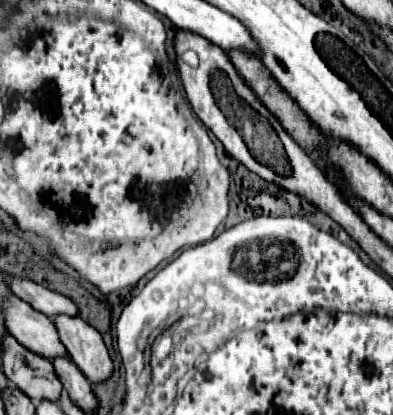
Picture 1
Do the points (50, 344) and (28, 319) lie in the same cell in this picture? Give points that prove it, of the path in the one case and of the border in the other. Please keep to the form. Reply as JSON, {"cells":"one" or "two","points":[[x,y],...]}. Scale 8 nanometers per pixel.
{"cells":"one","points":[[39,333]]}

